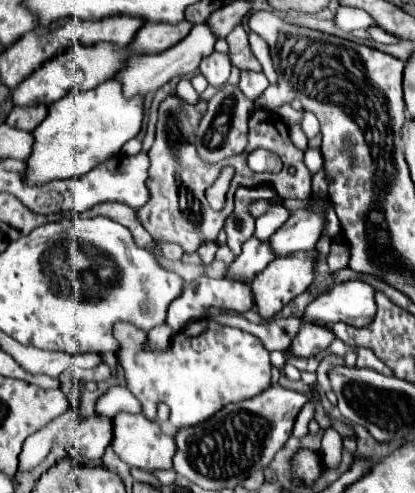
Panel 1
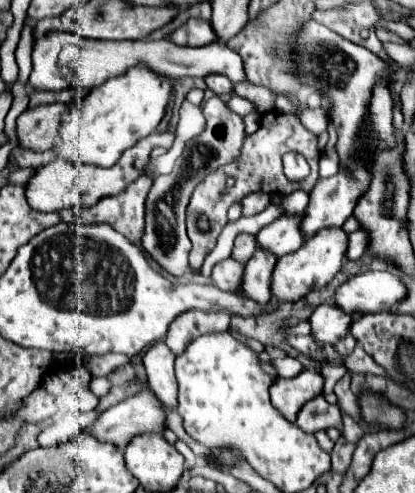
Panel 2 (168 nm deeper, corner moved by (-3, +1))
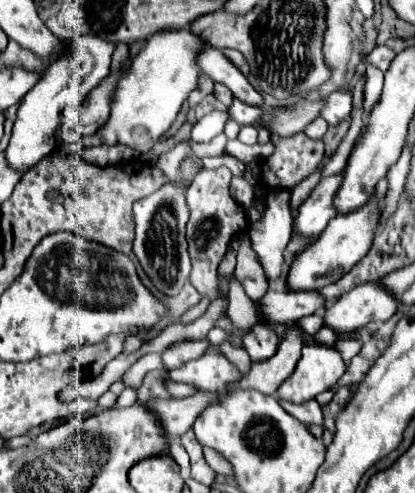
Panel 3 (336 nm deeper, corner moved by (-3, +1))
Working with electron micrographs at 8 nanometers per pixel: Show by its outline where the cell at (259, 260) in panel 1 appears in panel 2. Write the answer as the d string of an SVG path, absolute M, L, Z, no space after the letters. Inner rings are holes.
M287 215L277 219L275 223L263 227L257 235L257 243L261 247L269 247L269 251L277 251L277 255L285 255L297 251L305 243L305 235L301 233L303 215Z

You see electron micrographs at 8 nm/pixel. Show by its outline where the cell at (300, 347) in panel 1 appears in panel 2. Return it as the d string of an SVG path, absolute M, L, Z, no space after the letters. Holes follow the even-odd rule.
M323 303L313 311L313 315L309 319L311 329L313 329L313 337L319 343L335 345L339 339L343 339L349 333L349 325L353 323L355 317L357 315L343 311L339 305Z

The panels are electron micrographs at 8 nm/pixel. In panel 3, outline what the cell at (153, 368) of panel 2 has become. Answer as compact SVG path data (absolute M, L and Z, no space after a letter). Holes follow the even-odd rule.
M169 375L163 379L163 383L165 383L165 389L169 391L169 395L175 397L175 399L183 399L183 397L189 397L189 395L195 393L195 387L193 387L193 385L177 383L177 381L173 381Z

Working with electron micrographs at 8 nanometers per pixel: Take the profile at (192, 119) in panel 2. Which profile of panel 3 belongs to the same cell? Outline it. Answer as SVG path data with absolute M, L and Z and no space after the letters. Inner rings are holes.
M211 111L207 117L199 119L195 125L193 125L193 131L191 131L191 139L193 141L211 141L215 135L223 133L223 127L227 121L229 121L229 111Z

